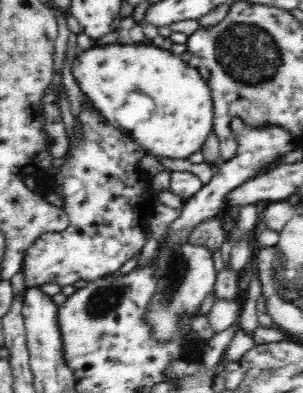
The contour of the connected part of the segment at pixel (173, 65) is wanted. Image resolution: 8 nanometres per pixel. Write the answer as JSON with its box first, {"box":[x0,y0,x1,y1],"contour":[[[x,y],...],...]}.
{"box":[71,43,214,159],"contour":[[[152,43],[93,46],[73,61],[71,69],[82,93],[106,121],[153,155],[188,159],[202,149],[205,139],[214,129],[213,102],[208,82],[197,68],[186,64],[171,50],[160,49]]]}

